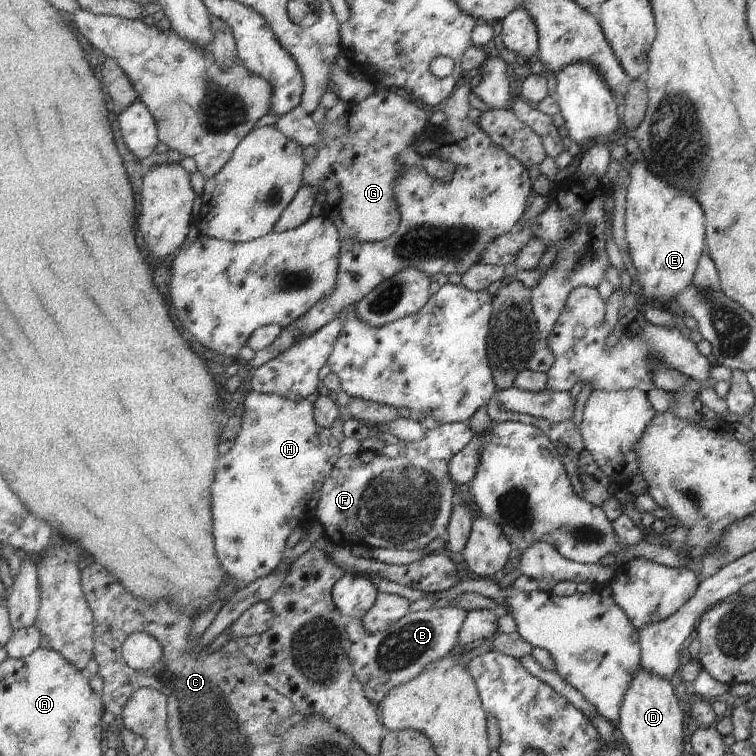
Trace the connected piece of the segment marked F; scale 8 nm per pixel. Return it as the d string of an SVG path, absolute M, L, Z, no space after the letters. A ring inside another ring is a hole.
M445 423L438 424L434 429L428 430L427 437L420 441L408 444L409 449L403 449L399 452L398 457L391 459L384 455L377 455L375 453L366 453L360 450L352 455L343 455L339 461L335 463L331 476L327 481L324 482L324 488L320 498L320 505L317 507L317 521L323 527L323 534L327 536L333 544L345 545L353 548L355 545L367 545L370 548L382 548L382 549L397 549L397 550L408 550L408 551L422 551L427 548L427 544L431 540L443 537L447 535L452 521L452 512L454 506L457 504L454 498L460 493L460 490L456 482L451 478L449 474L449 465L453 457L456 457L471 441L474 437L473 430L463 423Z

